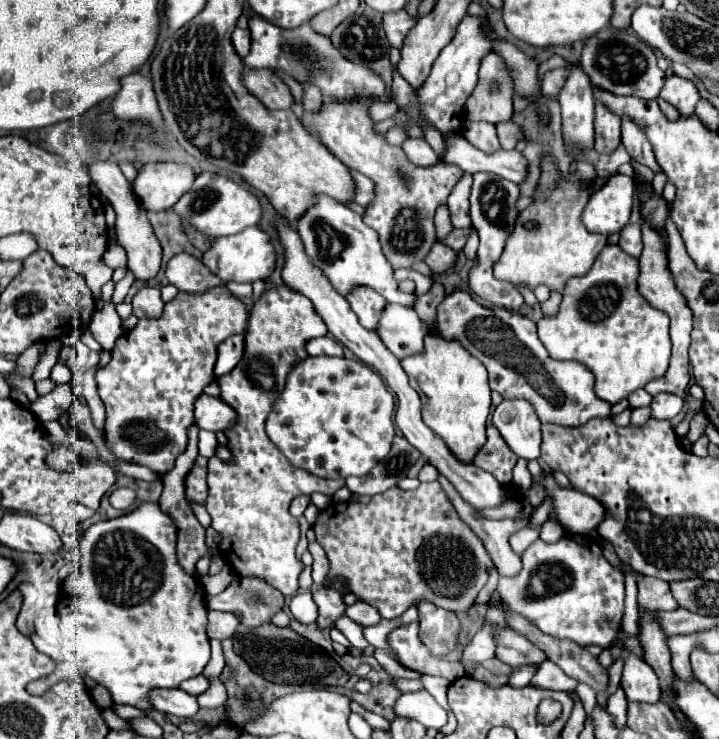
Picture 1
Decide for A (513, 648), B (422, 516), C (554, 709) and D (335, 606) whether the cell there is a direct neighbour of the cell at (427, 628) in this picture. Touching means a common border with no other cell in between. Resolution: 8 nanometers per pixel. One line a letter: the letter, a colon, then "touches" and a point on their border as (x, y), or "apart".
A: apart
B: touches (436, 606)
C: apart
D: apart

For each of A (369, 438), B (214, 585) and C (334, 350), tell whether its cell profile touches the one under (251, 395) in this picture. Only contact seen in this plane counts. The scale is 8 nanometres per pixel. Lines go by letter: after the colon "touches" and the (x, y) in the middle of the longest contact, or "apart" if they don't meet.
A: touches (277, 446)
B: touches (230, 568)
C: touches (310, 341)

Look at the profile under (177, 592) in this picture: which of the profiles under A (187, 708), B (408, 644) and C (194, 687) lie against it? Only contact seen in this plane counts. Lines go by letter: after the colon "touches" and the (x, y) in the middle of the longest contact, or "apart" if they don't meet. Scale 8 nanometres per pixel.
A: touches (159, 689)
B: apart
C: touches (189, 678)

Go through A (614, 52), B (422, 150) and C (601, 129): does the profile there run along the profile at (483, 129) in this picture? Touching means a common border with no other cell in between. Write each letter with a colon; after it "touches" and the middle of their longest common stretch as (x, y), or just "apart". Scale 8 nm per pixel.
A: apart
B: apart
C: apart

